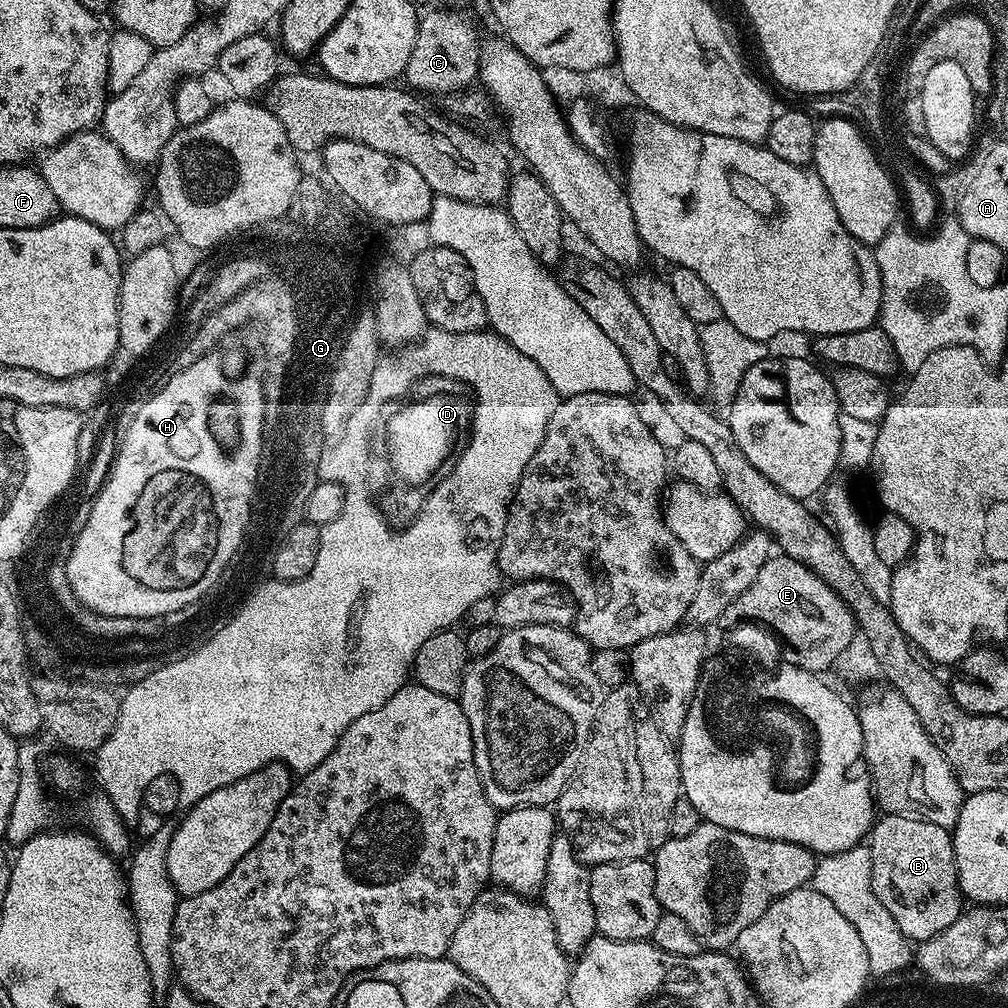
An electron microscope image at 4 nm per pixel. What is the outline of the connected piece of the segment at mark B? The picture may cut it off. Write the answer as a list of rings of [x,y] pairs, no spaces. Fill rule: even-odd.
[[[884,814],[873,823],[870,847],[874,894],[878,894],[882,906],[890,910],[894,922],[898,922],[898,930],[902,930],[909,941],[934,938],[959,918],[962,893],[956,879],[956,855],[949,829],[917,820],[915,816]]]

